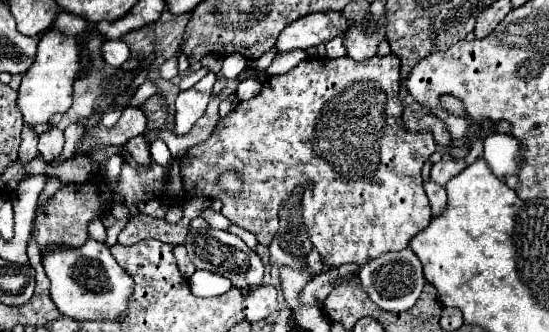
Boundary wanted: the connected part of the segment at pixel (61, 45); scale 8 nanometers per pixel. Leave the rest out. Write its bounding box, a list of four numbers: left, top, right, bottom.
[18,30,80,124]

